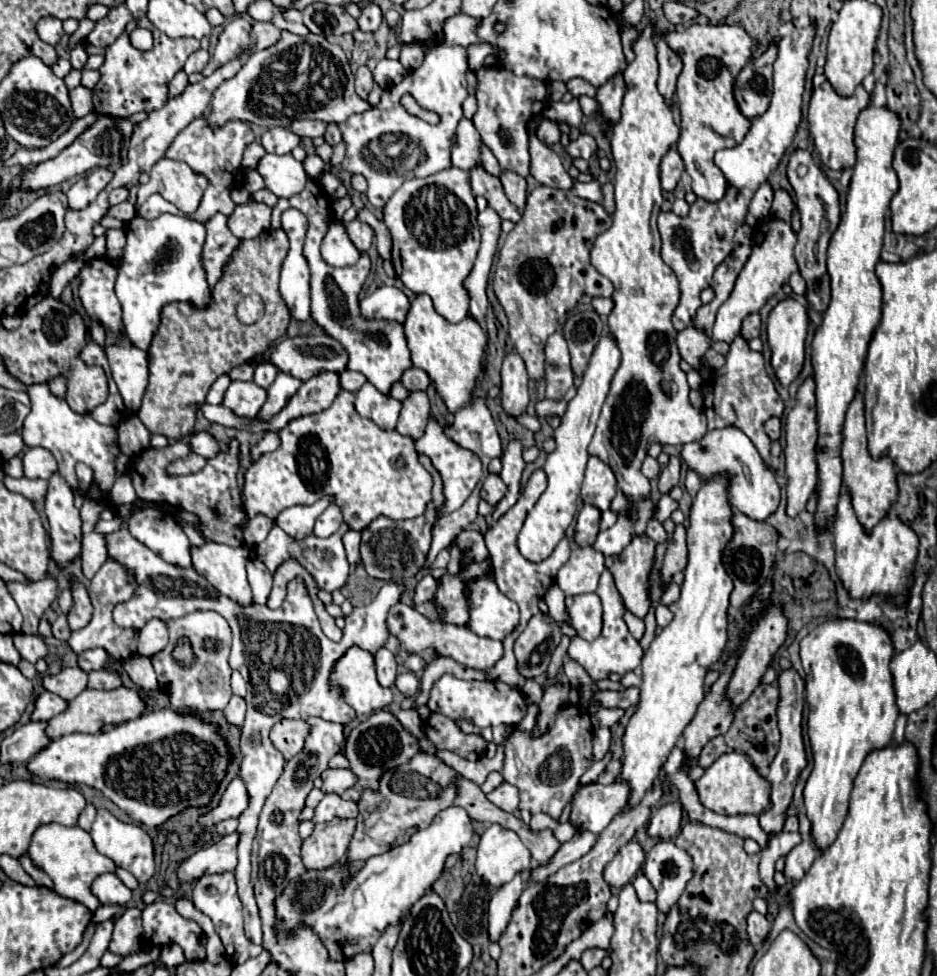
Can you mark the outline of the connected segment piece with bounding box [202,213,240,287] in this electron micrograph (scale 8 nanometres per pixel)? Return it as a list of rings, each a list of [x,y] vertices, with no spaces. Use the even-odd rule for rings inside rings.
[[[222,213],[210,217],[204,225],[206,225],[206,243],[202,249],[202,265],[208,285],[214,287],[216,281],[222,277],[224,263],[238,247],[240,239],[232,235],[232,231],[226,225],[226,215]]]

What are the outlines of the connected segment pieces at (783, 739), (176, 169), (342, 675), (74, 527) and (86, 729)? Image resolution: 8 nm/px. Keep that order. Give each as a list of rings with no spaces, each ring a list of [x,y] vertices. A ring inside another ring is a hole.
[[[786,669],[778,675],[778,689],[780,689],[780,705],[776,709],[778,713],[778,729],[780,729],[780,747],[778,753],[770,765],[768,781],[772,785],[772,807],[760,815],[760,827],[766,833],[780,833],[784,827],[784,811],[792,803],[792,781],[800,775],[800,771],[806,767],[806,751],[802,743],[802,707],[804,707],[804,681],[796,673],[796,669]]]
[[[164,157],[152,167],[150,181],[138,189],[136,209],[140,209],[140,205],[152,193],[160,193],[164,199],[174,203],[180,211],[192,215],[198,209],[206,185],[208,181],[200,175],[194,175],[186,163]]]
[[[352,645],[352,649],[348,649],[348,653],[340,657],[340,661],[336,661],[330,673],[330,685],[342,689],[342,699],[356,711],[356,715],[370,715],[384,709],[392,701],[392,691],[388,687],[382,687],[376,679],[374,655],[366,649],[360,649],[358,645]]]
[[[58,473],[48,481],[46,515],[52,539],[50,555],[58,565],[66,565],[82,549],[82,521],[80,511],[74,507],[74,493]]]
[[[118,687],[112,691],[86,689],[72,701],[68,701],[68,709],[64,709],[64,713],[52,717],[52,721],[46,723],[46,735],[50,739],[58,739],[70,733],[98,733],[108,725],[120,725],[124,721],[136,719],[140,717],[140,713],[142,713],[142,697],[138,689],[126,689],[126,687]]]

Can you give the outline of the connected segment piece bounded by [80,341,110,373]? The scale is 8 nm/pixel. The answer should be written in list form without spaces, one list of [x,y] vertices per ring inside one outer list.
[[[88,341],[88,345],[82,349],[80,353],[80,359],[86,363],[86,365],[100,365],[106,373],[110,371],[108,367],[108,361],[106,361],[106,355],[104,355],[104,349],[92,341]]]

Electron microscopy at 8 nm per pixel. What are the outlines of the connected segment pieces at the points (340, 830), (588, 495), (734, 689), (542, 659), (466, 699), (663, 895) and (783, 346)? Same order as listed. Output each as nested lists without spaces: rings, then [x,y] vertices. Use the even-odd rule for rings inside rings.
[[[332,819],[318,823],[308,839],[302,843],[302,861],[306,869],[326,869],[340,863],[346,853],[356,827],[356,819]]]
[[[590,457],[580,491],[582,501],[588,505],[596,505],[596,509],[604,511],[610,507],[614,495],[616,495],[616,477],[612,469],[604,465],[598,457]]]
[[[772,607],[766,611],[766,615],[758,621],[758,625],[754,627],[754,631],[750,631],[750,635],[746,637],[742,651],[738,655],[736,661],[736,669],[732,673],[732,681],[728,681],[728,701],[732,701],[732,705],[740,705],[742,701],[746,701],[750,697],[750,693],[760,685],[760,677],[764,675],[764,671],[768,669],[774,653],[778,651],[778,647],[784,643],[786,639],[786,617],[782,615],[782,611],[778,607]]]
[[[538,613],[536,617],[532,617],[514,643],[514,655],[520,675],[524,675],[526,679],[544,675],[550,663],[550,653],[560,643],[560,637],[562,633],[554,625],[554,619],[550,615]]]
[[[442,675],[430,689],[428,707],[444,713],[446,717],[466,719],[468,723],[476,727],[490,727],[490,725],[516,725],[526,715],[526,703],[522,699],[522,693],[510,685],[504,685],[502,681],[462,681],[454,675]]]
[[[658,841],[646,853],[644,875],[658,893],[658,909],[668,913],[692,877],[692,859],[674,841]]]
[[[792,297],[784,299],[770,311],[768,323],[766,323],[766,337],[768,337],[770,351],[772,351],[770,365],[772,365],[776,379],[780,381],[782,387],[788,387],[802,371],[806,333],[808,333],[808,313],[796,299],[792,299]]]

